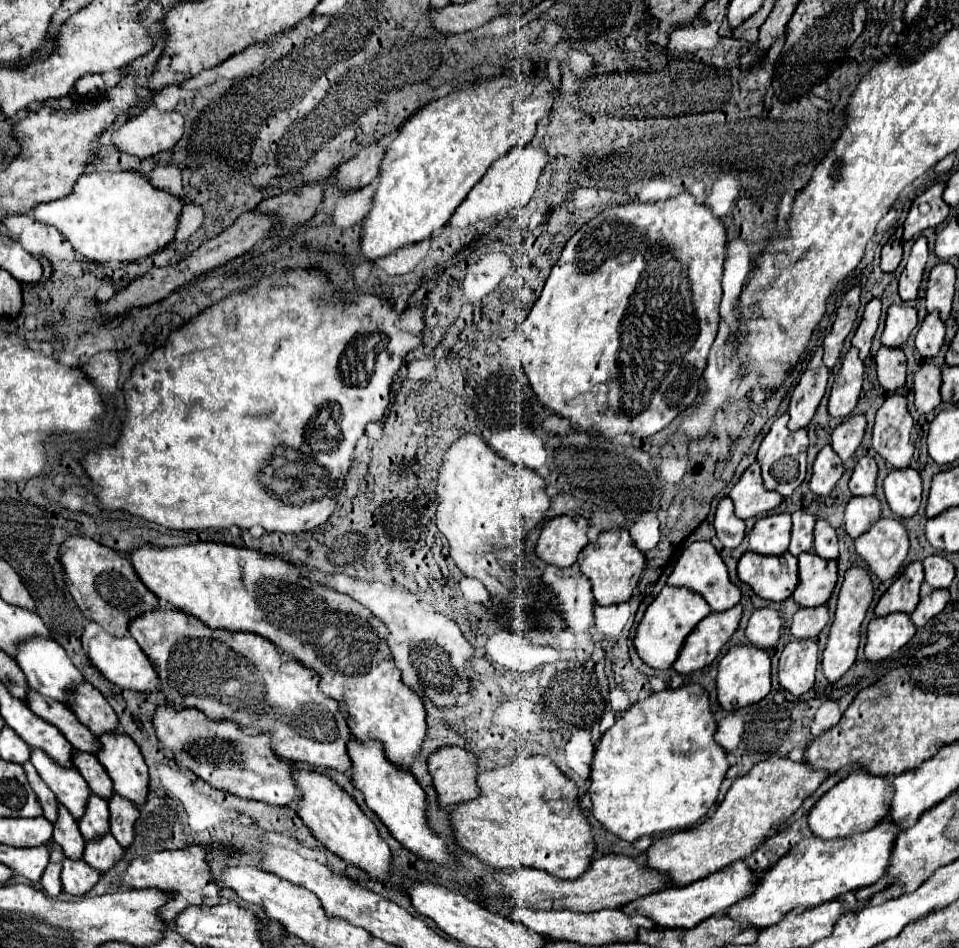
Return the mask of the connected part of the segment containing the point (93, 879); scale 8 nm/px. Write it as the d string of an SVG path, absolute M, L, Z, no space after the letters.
M64 858L60 876L62 876L64 892L68 892L72 896L82 896L98 882L100 872L96 872L92 866L88 866L88 862L84 862L82 858L80 860Z

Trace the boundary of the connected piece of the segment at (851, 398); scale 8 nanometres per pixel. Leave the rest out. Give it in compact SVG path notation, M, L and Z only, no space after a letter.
M850 348L842 360L838 374L834 376L828 412L830 416L846 418L854 410L864 382L864 362L858 358L858 350Z

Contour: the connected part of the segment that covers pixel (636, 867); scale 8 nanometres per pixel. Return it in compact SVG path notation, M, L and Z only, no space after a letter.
M604 854L592 860L588 872L576 880L562 880L534 868L498 872L494 878L506 888L510 902L516 902L516 904L526 902L534 910L562 910L566 906L568 910L574 910L574 912L600 912L608 908L620 908L652 892L672 888L672 880L668 878L668 874L650 866L642 866L626 854Z

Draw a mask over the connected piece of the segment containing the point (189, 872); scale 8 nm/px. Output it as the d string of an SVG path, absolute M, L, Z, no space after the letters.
M190 846L182 850L164 850L154 852L144 858L136 858L130 862L126 872L120 878L120 886L126 888L158 888L162 892L168 892L168 902L158 910L160 922L172 922L184 908L196 904L196 906L214 906L218 904L218 886L214 886L208 866L206 866L206 850L204 846Z

